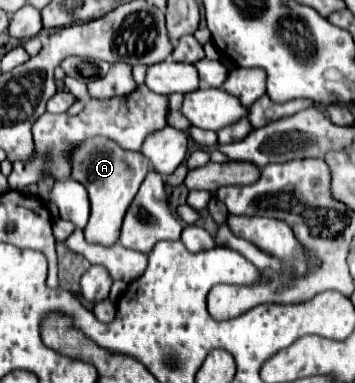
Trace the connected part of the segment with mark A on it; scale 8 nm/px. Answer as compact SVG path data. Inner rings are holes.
M95 136L83 140L79 146L73 148L73 152L69 154L69 164L71 164L71 178L87 188L91 200L91 218L85 228L85 238L89 242L113 246L119 240L123 216L129 204L133 202L143 178L151 170L151 162L141 152L123 150L115 140L109 140L105 136Z

